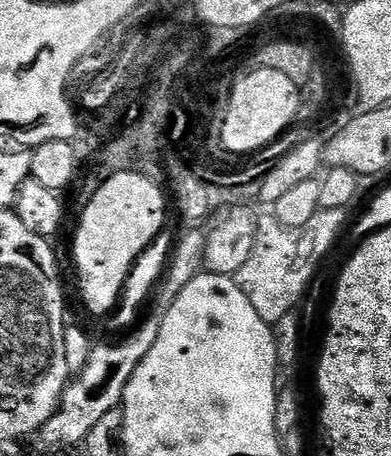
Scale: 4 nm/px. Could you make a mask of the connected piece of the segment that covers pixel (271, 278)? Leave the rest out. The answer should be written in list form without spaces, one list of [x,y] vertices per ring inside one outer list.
[[[346,208],[320,209],[317,215],[313,215],[313,219],[309,219],[309,223],[305,223],[305,227],[285,227],[273,215],[258,218],[253,252],[249,254],[245,267],[235,273],[233,280],[241,287],[245,299],[253,303],[261,319],[274,323],[296,308],[303,282],[312,274],[312,265],[330,245],[335,229],[348,222],[347,214]]]

